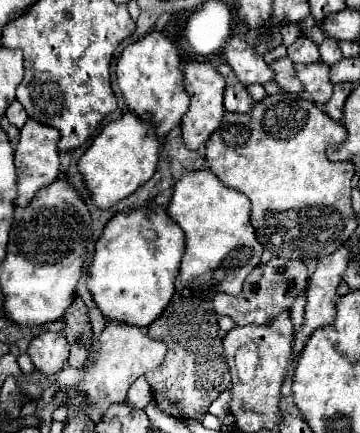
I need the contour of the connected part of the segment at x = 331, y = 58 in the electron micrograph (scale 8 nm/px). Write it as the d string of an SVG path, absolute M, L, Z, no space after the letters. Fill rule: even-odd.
M324 38L324 42L320 44L320 58L326 64L336 64L342 58L342 52L340 52L338 42L332 40L332 38Z

